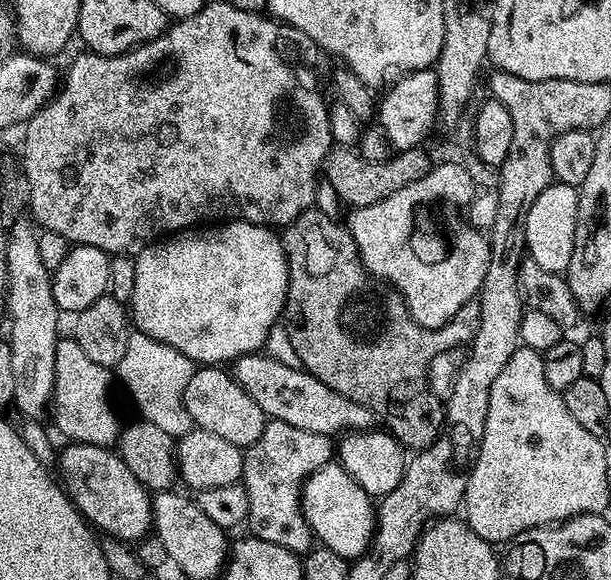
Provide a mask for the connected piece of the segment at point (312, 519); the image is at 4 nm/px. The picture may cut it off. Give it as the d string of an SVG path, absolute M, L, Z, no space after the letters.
M339 462L322 466L308 476L307 482L304 483L304 492L300 496L300 505L306 522L312 528L313 537L323 547L334 550L334 554L338 554L343 560L357 560L370 546L372 536L376 533L376 508L373 497L368 496L366 490L362 490L362 486L358 486L358 482L350 478L350 474L346 474L346 470Z

